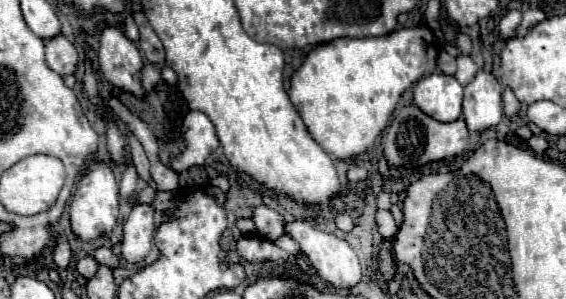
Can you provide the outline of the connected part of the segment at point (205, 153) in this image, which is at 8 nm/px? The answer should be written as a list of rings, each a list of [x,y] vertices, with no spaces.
[[[188,112],[182,124],[182,134],[186,140],[186,152],[178,159],[172,159],[170,168],[177,173],[194,166],[205,164],[206,158],[218,148],[218,136],[214,124],[202,112]]]

